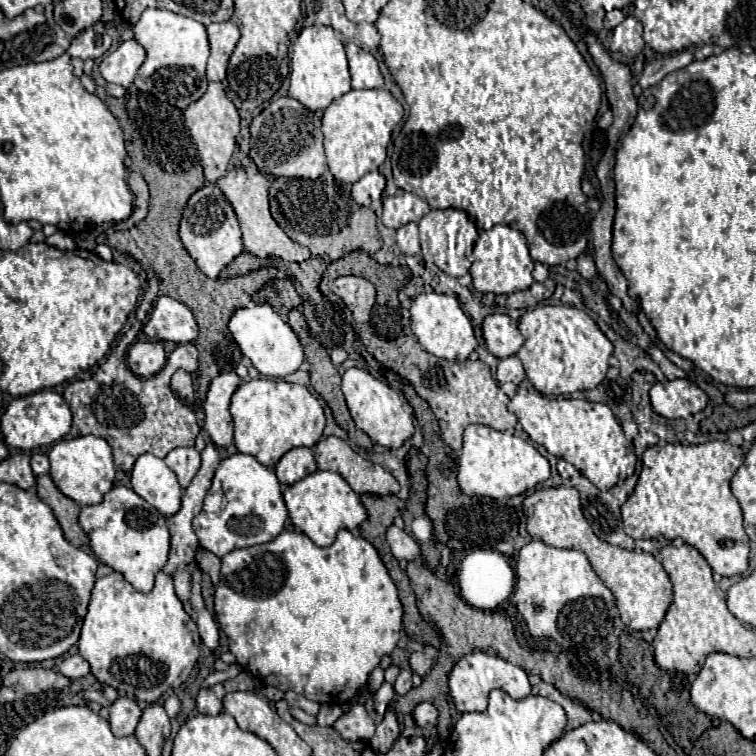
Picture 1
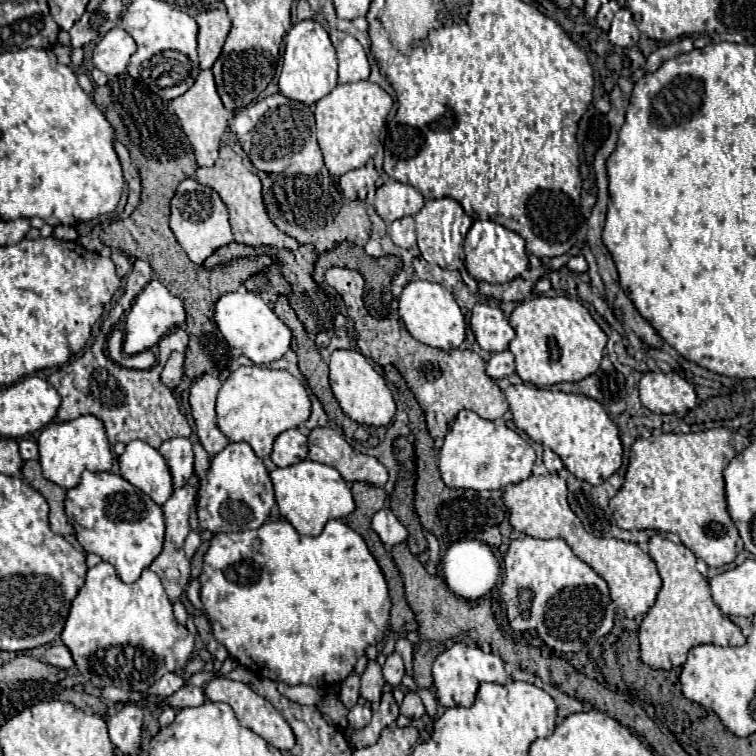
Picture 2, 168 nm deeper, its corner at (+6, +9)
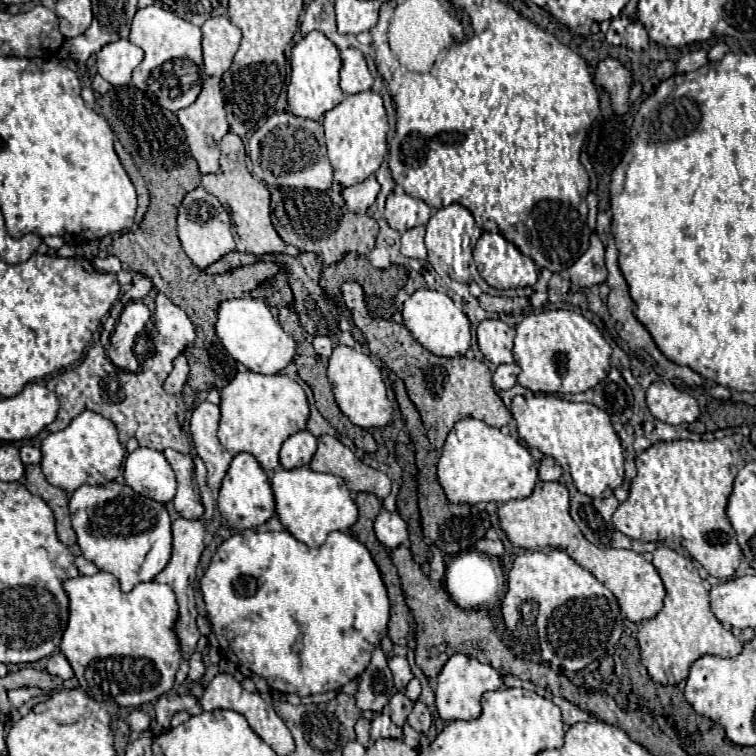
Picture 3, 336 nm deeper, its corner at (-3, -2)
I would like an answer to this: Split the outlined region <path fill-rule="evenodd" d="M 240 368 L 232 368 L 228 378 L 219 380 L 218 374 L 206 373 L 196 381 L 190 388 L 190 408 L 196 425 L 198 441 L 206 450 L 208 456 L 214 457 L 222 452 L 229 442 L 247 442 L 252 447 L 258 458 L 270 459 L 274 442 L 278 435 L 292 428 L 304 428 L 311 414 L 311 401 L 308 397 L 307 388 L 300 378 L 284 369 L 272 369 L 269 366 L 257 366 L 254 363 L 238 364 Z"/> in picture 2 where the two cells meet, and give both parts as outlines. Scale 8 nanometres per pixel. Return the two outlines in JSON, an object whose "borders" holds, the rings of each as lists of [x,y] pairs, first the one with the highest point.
{"borders":[[[[254,363],[238,364],[240,368],[232,368],[222,386],[215,404],[217,425],[222,434],[232,442],[247,442],[258,458],[270,459],[274,442],[278,435],[292,428],[304,428],[311,414],[311,401],[307,388],[300,378],[284,369],[272,369],[269,366],[257,366]]],[[[206,373],[193,381],[189,393],[197,438],[210,457],[222,452],[231,441],[222,434],[217,425],[215,404],[221,386],[222,381],[218,374]]]]}

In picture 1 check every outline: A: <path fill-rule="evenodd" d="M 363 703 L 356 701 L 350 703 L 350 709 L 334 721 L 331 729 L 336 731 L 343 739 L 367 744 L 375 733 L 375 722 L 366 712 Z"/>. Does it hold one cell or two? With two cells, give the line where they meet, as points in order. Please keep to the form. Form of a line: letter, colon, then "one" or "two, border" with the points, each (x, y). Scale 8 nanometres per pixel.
A: one

